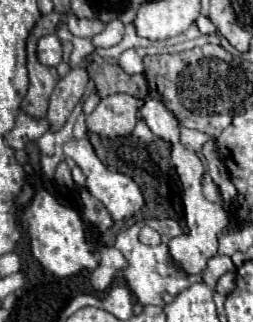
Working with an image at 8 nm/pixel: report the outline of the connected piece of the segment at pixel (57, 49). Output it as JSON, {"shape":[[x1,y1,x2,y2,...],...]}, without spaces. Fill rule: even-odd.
{"shape":[[44,35,44,37,40,37,38,47,36,47,36,55,38,55,38,61,42,65,56,67,62,61,60,39,56,35]]}

